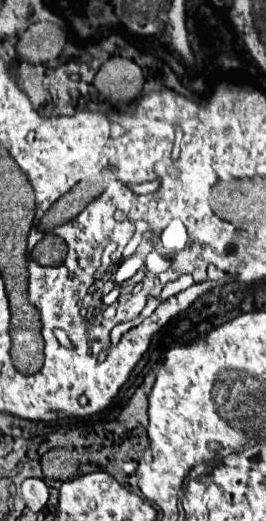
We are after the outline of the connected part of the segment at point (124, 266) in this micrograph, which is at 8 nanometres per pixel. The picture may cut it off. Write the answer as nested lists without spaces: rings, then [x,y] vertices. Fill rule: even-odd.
[[[131,257],[120,263],[114,273],[114,280],[118,284],[122,284],[123,281],[129,278],[131,278]]]

